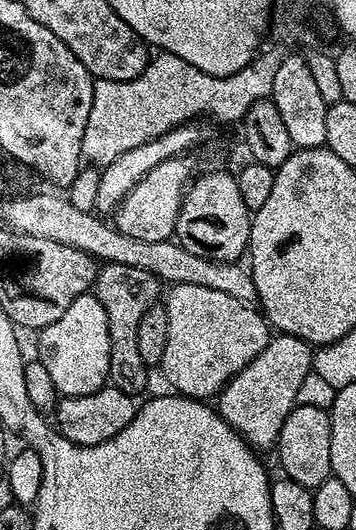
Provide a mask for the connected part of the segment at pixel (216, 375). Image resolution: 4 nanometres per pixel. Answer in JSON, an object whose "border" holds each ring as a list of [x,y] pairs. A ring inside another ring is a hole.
{"border":[[[175,283],[168,288],[169,296],[163,299],[163,306],[167,313],[167,349],[163,349],[163,361],[161,362],[160,374],[165,374],[165,379],[170,383],[172,390],[178,395],[185,395],[189,399],[199,399],[209,401],[214,398],[228,383],[231,377],[235,377],[235,373],[239,373],[247,365],[253,363],[255,357],[259,357],[259,353],[263,353],[263,349],[269,344],[271,338],[271,328],[262,312],[256,306],[239,301],[235,297],[231,297],[227,293],[219,293],[215,289],[207,289],[203,285],[187,285],[186,283]]]}

